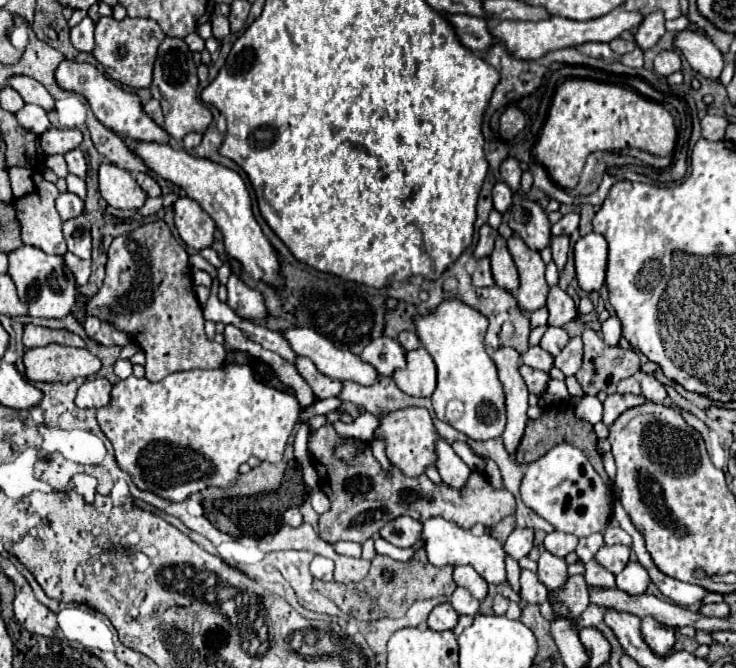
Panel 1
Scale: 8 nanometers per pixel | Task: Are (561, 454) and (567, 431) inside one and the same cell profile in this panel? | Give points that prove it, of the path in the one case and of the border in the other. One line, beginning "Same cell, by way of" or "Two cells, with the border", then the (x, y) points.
Two cells, with the border (525, 466), (543, 457), (550, 449), (553, 449), (553, 446), (566, 442), (581, 449), (598, 473)

